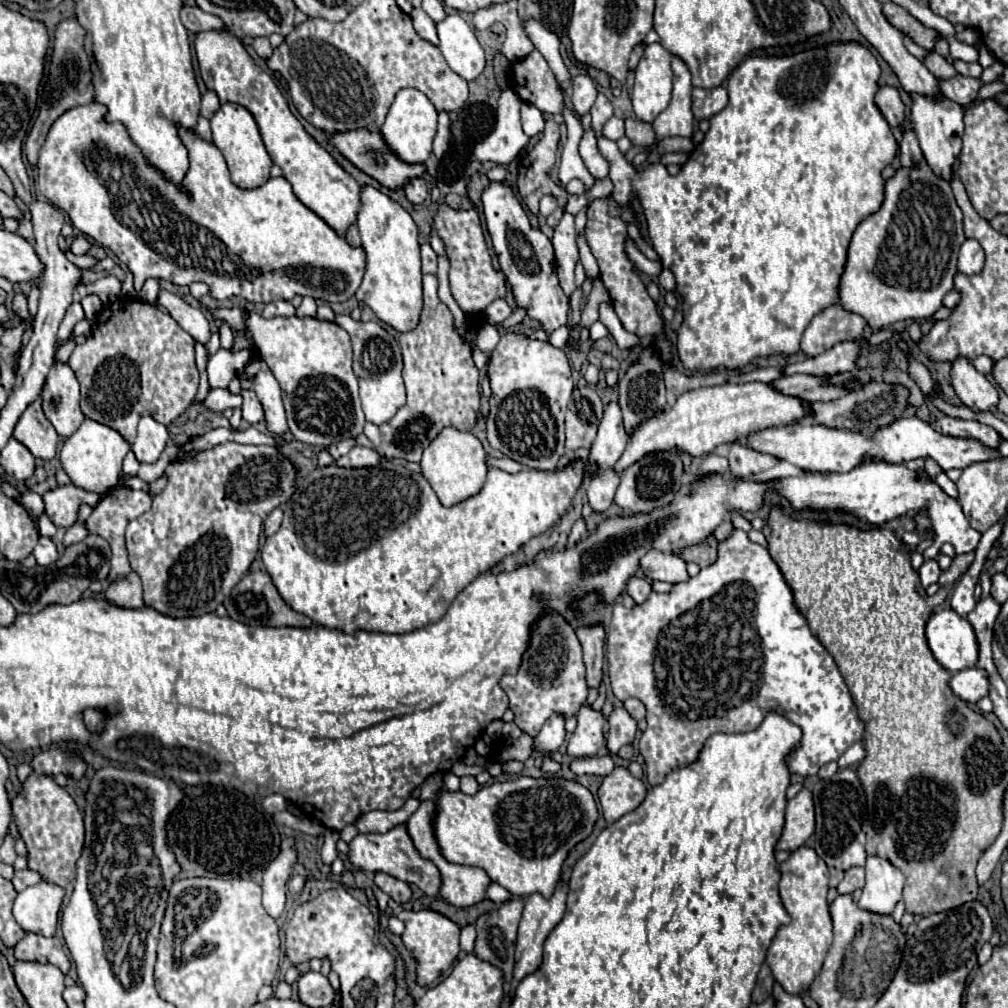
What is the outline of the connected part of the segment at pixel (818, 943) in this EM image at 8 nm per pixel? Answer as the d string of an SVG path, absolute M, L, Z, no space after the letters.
M801 846L797 848L789 860L779 864L781 882L779 894L785 910L791 916L791 924L781 926L769 952L767 964L773 972L775 982L791 996L803 996L811 982L821 972L825 954L831 944L831 916L827 906L827 888L829 888L829 870L827 864L815 854L815 850Z

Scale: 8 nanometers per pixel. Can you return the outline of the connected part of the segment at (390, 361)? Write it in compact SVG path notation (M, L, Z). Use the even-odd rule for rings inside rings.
M337 314L335 322L345 328L353 342L353 372L359 378L359 394L367 422L383 424L405 404L405 386L401 380L401 350L395 338L377 322L355 322L351 316Z

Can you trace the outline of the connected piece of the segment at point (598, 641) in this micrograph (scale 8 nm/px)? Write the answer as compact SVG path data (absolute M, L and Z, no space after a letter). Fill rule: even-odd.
M579 626L577 638L583 646L585 666L587 666L587 684L597 688L601 682L601 668L603 668L603 644L605 644L605 628L599 626Z

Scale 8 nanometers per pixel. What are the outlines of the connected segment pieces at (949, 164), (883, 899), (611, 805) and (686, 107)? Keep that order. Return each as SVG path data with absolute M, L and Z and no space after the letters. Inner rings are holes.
M911 96L913 108L911 108L911 120L913 130L917 134L917 140L921 144L921 150L925 154L927 164L935 172L935 176L951 182L951 176L955 174L955 160L961 152L961 136L963 136L963 108L949 98L923 98L923 96Z
M867 856L867 882L859 898L859 906L877 914L891 914L895 904L901 900L905 876L881 856Z
M615 766L599 786L599 802L607 824L635 810L643 802L645 792L647 788L639 778L633 778L625 766Z
M673 56L673 98L669 106L653 120L657 142L667 136L691 138L695 122L695 116L691 112L691 92L691 70L681 58Z

